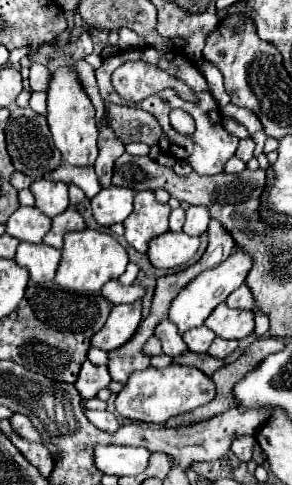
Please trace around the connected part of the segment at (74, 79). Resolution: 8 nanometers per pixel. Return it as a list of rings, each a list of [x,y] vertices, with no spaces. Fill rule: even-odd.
[[[58,68],[54,72],[54,78],[50,82],[48,88],[48,126],[50,132],[54,136],[54,144],[62,154],[62,162],[70,164],[70,166],[92,166],[96,156],[98,156],[98,146],[96,146],[96,138],[98,138],[98,128],[96,128],[96,118],[94,118],[96,110],[90,102],[90,98],[86,96],[86,92],[82,92],[80,84],[78,84],[78,74],[72,68]]]

